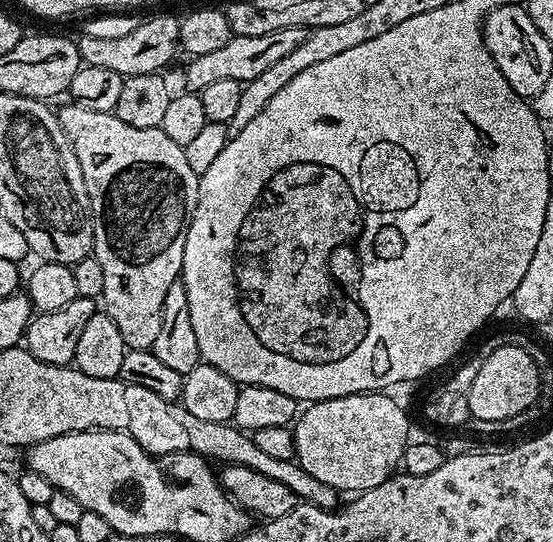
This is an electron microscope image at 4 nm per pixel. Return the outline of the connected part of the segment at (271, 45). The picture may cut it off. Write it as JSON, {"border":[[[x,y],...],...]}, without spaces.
{"border":[[[289,27],[288,29],[277,30],[276,33],[248,37],[247,35],[234,35],[221,49],[215,52],[197,55],[191,58],[184,73],[183,87],[187,92],[198,93],[215,81],[240,80],[243,83],[250,82],[264,73],[280,61],[288,53],[292,53],[298,45],[302,44],[307,37],[307,32],[301,27]]]}

